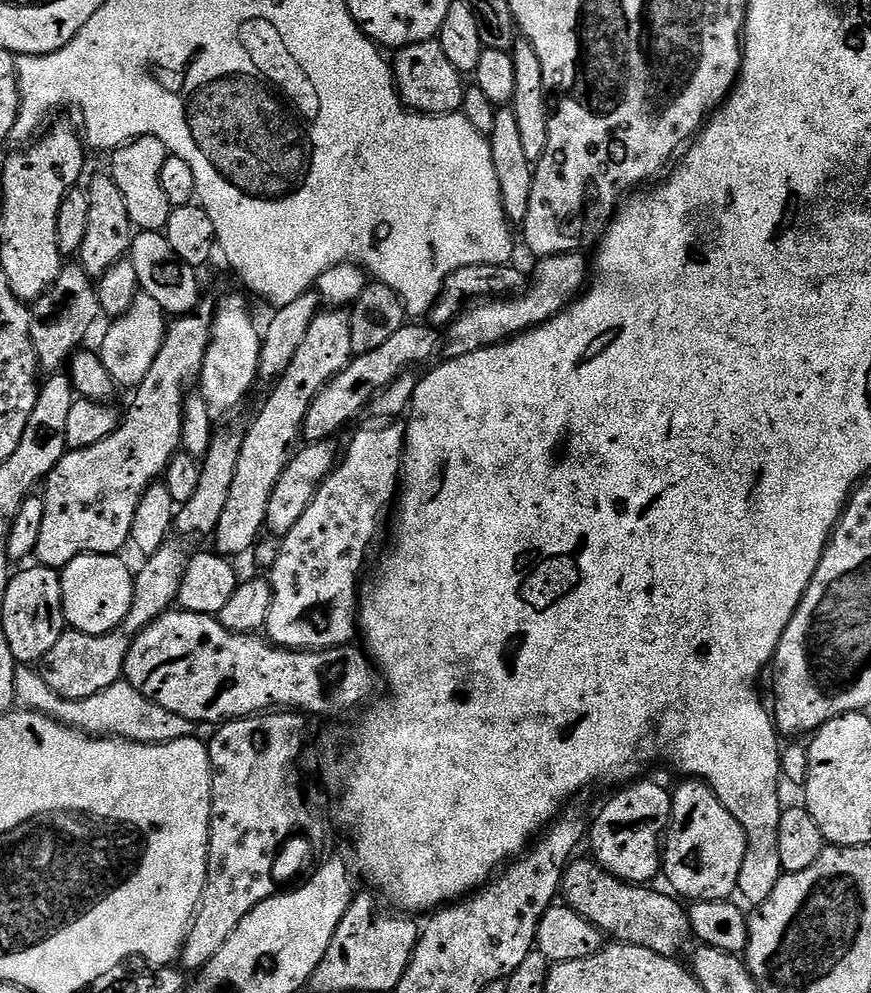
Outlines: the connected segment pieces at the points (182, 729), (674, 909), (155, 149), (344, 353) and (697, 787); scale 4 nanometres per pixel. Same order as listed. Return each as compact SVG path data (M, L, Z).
M20 666L14 674L14 694L21 709L40 712L77 732L97 738L133 740L136 744L165 744L186 738L194 732L193 721L182 718L182 714L174 714L174 710L162 710L162 706L150 702L150 698L134 690L134 686L123 678L90 698L63 700L54 694L54 690L50 690L50 686L46 686L35 667Z
M573 859L564 870L562 900L567 907L582 914L582 918L598 926L605 937L669 958L675 957L675 952L682 951L688 940L693 939L688 908L675 895L655 892L652 886L628 884L610 875L595 859L580 859Z
M143 136L124 144L111 153L113 182L126 198L126 214L130 214L133 229L141 232L164 232L172 213L170 202L162 191L162 162L170 155L168 148L158 138Z
M321 310L310 324L310 330L298 346L293 360L280 379L271 385L272 393L252 420L238 456L238 470L230 486L230 499L218 518L214 533L215 551L229 558L237 558L257 543L256 535L266 528L270 494L282 478L282 470L296 457L302 440L304 419L321 390L328 385L352 360L352 317L344 310Z
M695 778L685 779L683 783L680 789L672 792L672 817L662 841L663 879L668 879L667 887L677 897L688 902L727 900L733 895L731 892L735 893L739 889L741 879L745 875L744 859L749 859L750 856L748 836L742 830L738 818L734 818L734 814L730 814L730 810L722 806L722 802L708 784Z

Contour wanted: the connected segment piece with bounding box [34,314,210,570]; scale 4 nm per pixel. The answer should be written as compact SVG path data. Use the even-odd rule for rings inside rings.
M189 314L173 319L168 326L168 335L164 337L162 350L150 366L150 374L135 389L132 405L128 413L123 413L120 425L102 442L94 446L73 448L64 453L62 462L54 466L42 488L44 513L42 514L42 534L38 534L38 546L34 556L43 567L62 570L74 558L79 556L111 556L119 553L123 544L129 543L134 526L134 514L138 502L148 487L157 483L168 468L168 463L181 451L182 418L184 417L184 387L195 381L202 370L202 362L208 349L210 324L200 314Z

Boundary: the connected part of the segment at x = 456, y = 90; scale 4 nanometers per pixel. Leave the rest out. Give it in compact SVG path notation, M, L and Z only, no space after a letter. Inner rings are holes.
M435 39L423 40L399 49L394 56L394 75L400 99L411 111L426 116L448 116L459 113L464 107L462 73L446 58L442 46ZM396 56L396 60L395 60Z

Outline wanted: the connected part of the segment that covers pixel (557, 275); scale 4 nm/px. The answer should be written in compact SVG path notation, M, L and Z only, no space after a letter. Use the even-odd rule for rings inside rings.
M567 252L537 259L536 273L530 276L530 283L523 292L511 298L489 298L466 308L446 329L447 359L453 360L480 348L502 344L513 336L545 324L550 318L569 308L589 283L590 260L586 257L584 252Z

